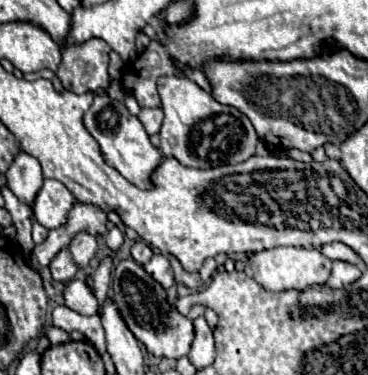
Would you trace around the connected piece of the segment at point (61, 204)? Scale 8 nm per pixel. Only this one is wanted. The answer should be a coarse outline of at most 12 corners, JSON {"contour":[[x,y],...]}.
{"contour":[[44,180],[34,216],[44,228],[66,222],[76,198],[62,182]]}

